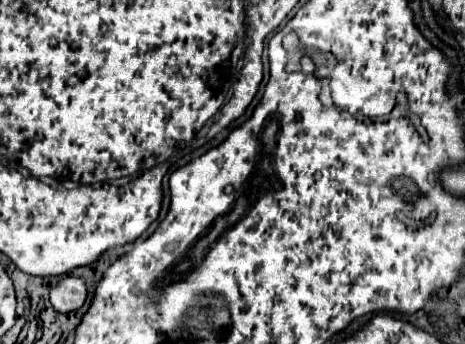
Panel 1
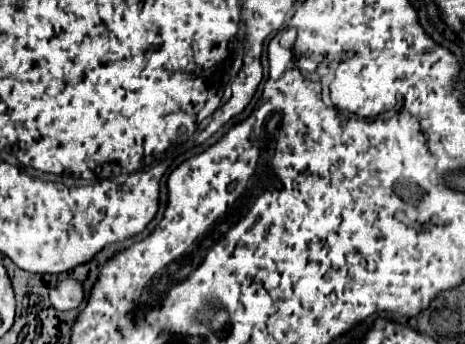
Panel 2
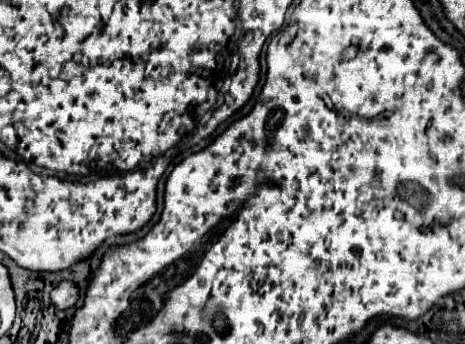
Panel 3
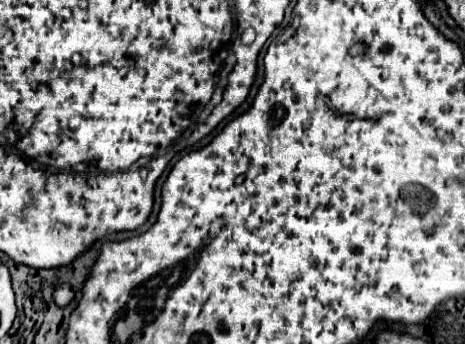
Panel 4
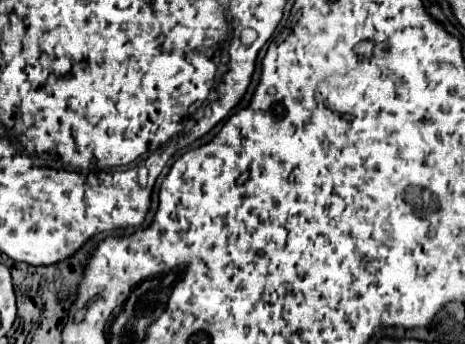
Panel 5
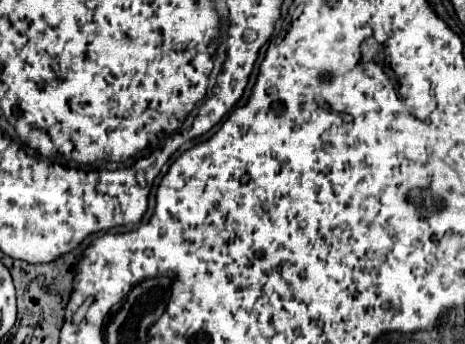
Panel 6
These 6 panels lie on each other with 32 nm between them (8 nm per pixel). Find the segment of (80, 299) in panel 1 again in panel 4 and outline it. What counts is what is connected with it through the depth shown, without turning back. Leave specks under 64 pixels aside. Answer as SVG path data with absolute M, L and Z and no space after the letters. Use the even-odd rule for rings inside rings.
M62 284L62 286L54 292L54 300L56 300L56 304L58 304L58 306L66 306L72 298L74 298L74 292L70 290L70 286L68 286L68 284Z

